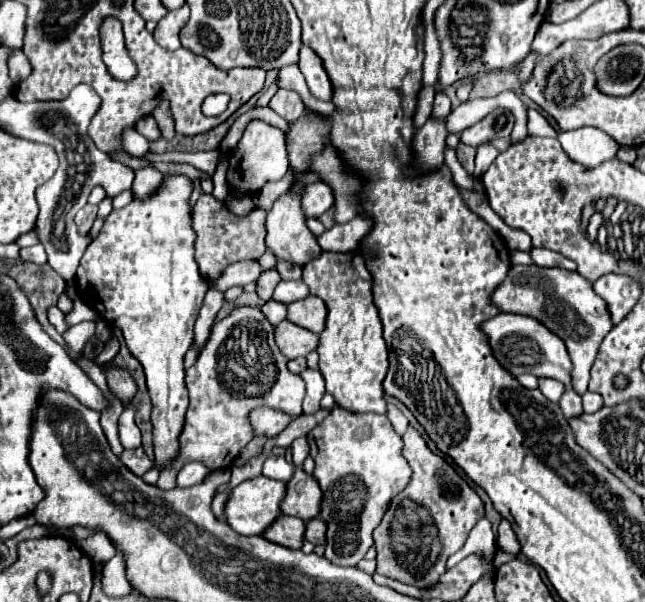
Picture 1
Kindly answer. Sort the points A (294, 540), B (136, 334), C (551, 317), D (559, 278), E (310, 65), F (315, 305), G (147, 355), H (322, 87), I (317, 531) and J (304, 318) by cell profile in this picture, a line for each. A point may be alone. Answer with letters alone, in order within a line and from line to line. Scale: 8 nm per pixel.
A
B G
C D
E H
F J
I

